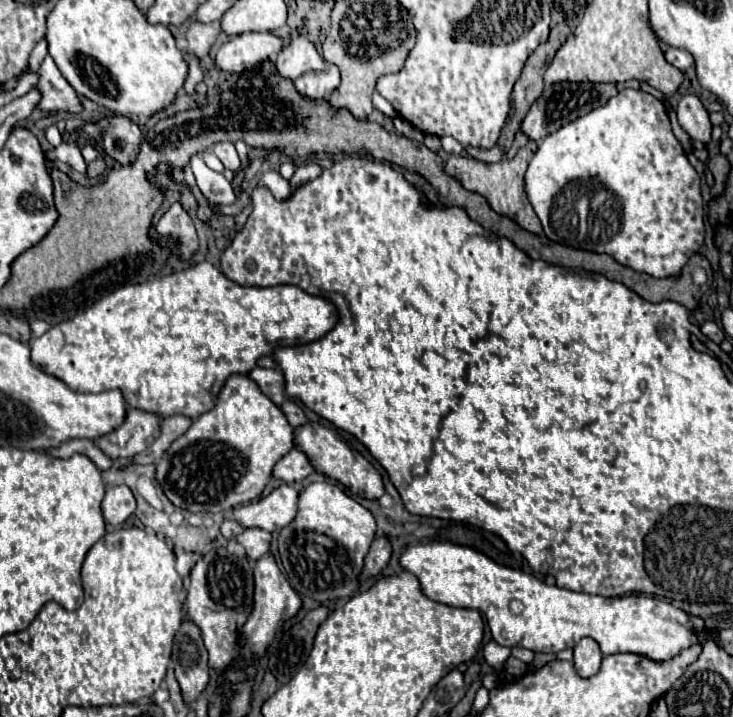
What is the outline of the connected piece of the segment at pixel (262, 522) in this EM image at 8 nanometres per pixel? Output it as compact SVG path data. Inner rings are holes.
M279 485L267 497L241 505L233 511L233 517L243 527L259 527L269 533L279 533L279 529L287 527L297 513L299 491L289 485Z

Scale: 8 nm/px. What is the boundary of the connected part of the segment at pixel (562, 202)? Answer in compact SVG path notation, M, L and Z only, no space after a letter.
M623 89L605 105L547 135L529 163L525 191L551 241L607 253L653 277L677 277L705 239L701 179L671 131L663 101L641 89Z

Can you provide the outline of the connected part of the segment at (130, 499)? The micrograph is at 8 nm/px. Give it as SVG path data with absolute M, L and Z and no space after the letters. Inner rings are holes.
M127 485L107 487L101 509L107 523L121 525L135 511L135 497Z

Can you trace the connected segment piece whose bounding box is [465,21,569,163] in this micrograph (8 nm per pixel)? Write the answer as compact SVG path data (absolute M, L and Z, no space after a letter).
M563 21L563 23L553 25L549 39L547 39L543 45L539 45L539 47L537 47L537 49L529 55L529 59L527 59L525 67L523 67L523 71L521 71L519 79L515 81L515 87L513 87L513 111L511 111L511 115L507 117L507 123L505 123L505 127L503 127L503 131L501 131L501 137L499 137L497 145L495 145L495 147L491 147L491 149L465 147L465 151L467 151L471 157L475 157L475 159L479 159L479 161L485 161L485 163L495 163L495 161L501 161L501 159L505 157L505 153L507 153L507 149L511 147L513 137L515 137L515 133L519 131L521 121L523 121L523 117L527 115L527 111L529 111L531 103L533 103L533 101L535 101L535 99L543 93L543 73L545 73L545 67L551 63L551 59L553 59L553 55L557 53L557 49L565 43L567 35L569 35L569 27L567 27L567 23L565 23L565 21Z

